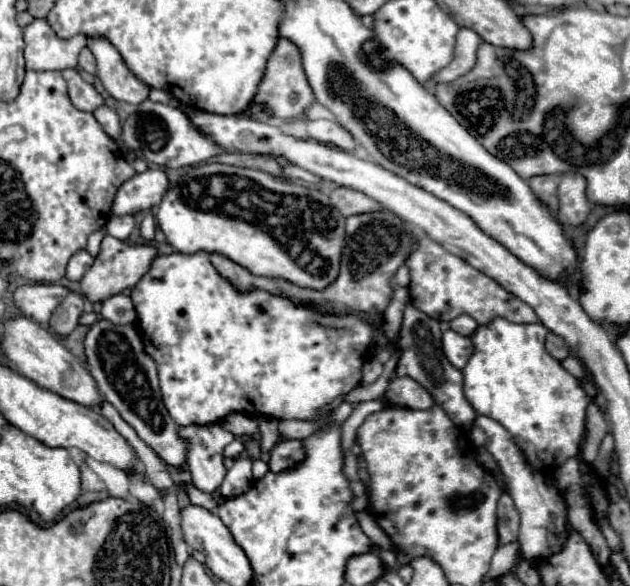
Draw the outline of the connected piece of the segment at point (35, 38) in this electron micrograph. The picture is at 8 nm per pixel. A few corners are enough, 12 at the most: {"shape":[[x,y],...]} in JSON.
{"shape":[[46,20],[24,28],[28,70],[75,69],[86,36],[56,38]]}

